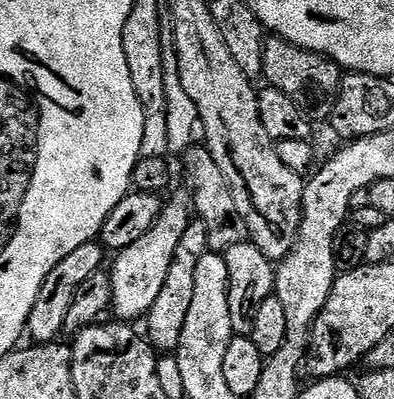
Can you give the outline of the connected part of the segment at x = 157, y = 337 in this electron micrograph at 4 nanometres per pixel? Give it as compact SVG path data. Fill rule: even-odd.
M191 222L188 230L180 237L180 246L176 246L176 255L172 266L168 266L168 275L164 277L164 287L156 302L152 302L150 311L144 317L145 335L155 349L162 354L177 353L180 346L180 334L184 334L184 321L188 319L188 310L192 307L192 297L196 290L196 262L208 251L208 234L200 222Z

